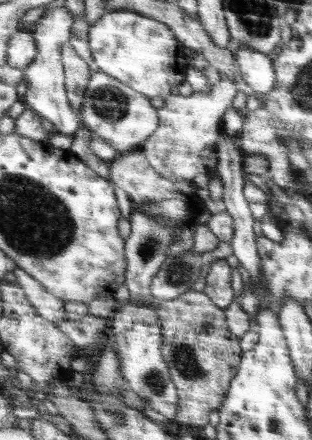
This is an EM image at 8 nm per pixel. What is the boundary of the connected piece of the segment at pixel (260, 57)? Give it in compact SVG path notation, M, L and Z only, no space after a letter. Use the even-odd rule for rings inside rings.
M240 45L234 51L234 59L237 63L242 78L246 85L252 87L256 93L270 93L277 87L277 72L274 69L274 61L267 54L250 49L248 45Z

